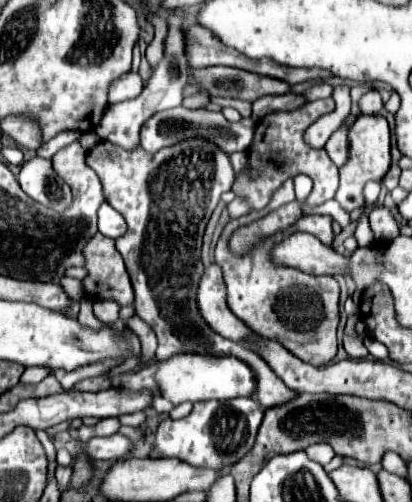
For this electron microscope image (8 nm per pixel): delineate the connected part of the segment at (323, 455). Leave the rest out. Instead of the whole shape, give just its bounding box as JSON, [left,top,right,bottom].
[306,444,334,464]

